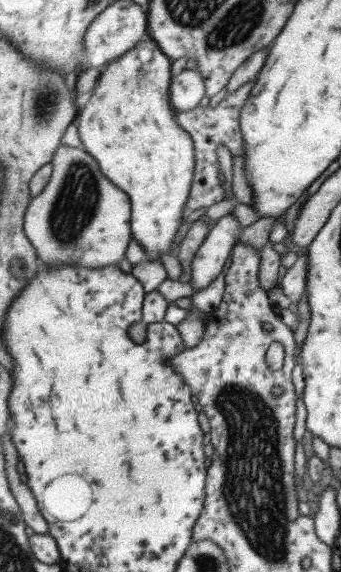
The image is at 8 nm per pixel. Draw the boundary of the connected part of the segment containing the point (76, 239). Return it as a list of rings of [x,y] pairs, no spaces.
[[[61,144],[51,165],[53,171],[47,185],[33,197],[25,215],[25,232],[37,249],[40,261],[52,267],[76,264],[83,268],[101,268],[120,263],[130,247],[133,225],[130,196],[104,175],[98,160],[85,148]]]

